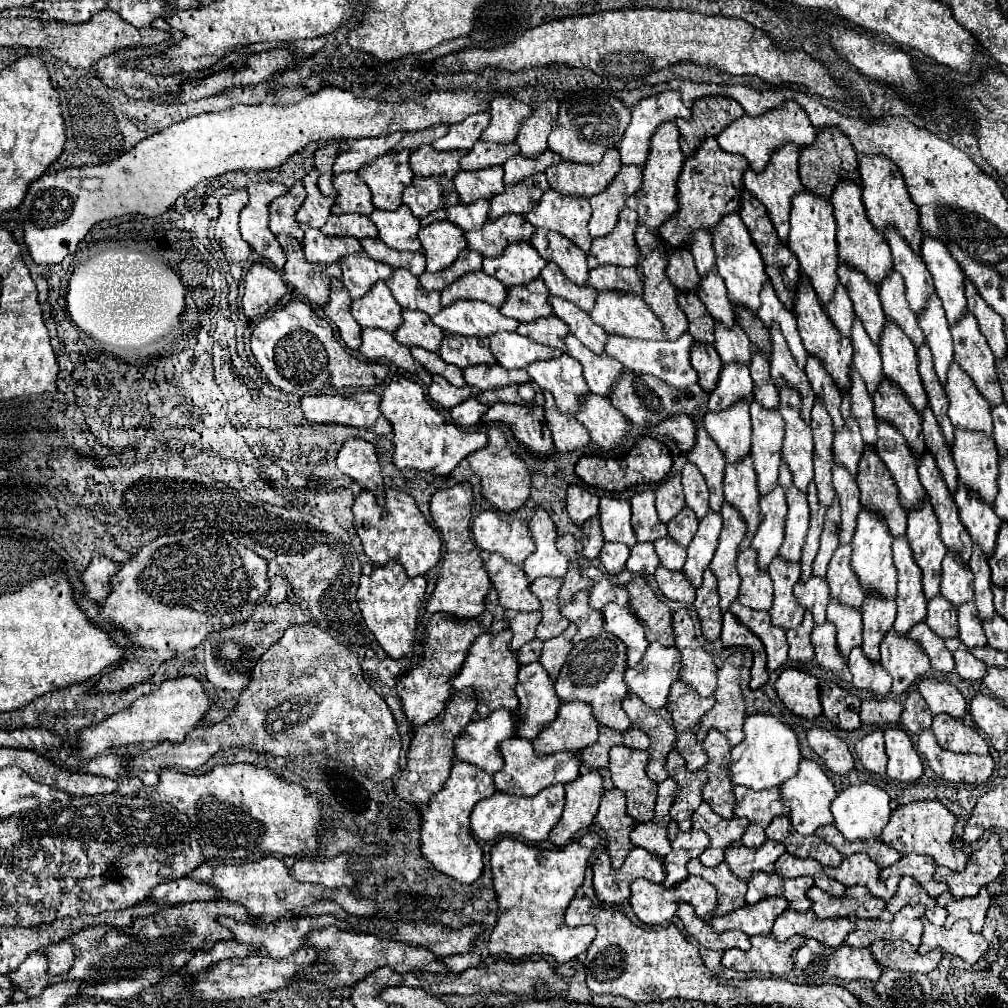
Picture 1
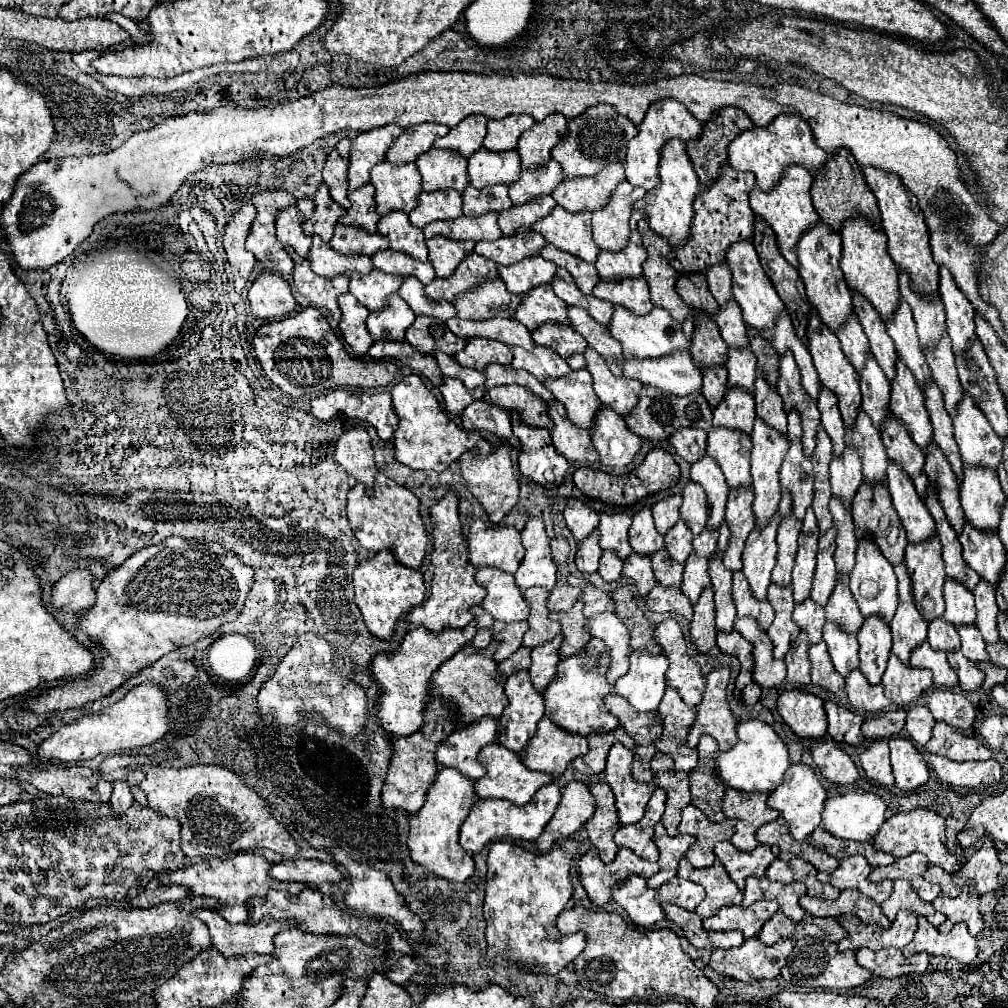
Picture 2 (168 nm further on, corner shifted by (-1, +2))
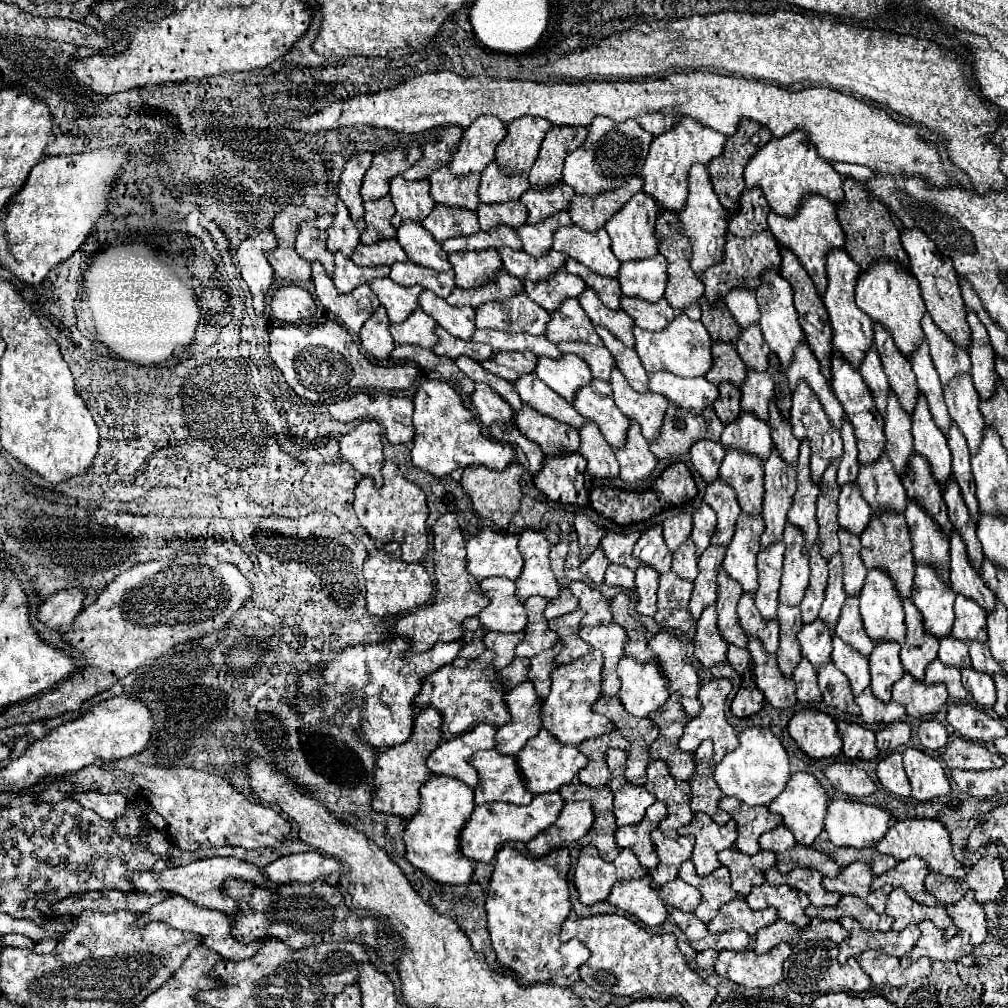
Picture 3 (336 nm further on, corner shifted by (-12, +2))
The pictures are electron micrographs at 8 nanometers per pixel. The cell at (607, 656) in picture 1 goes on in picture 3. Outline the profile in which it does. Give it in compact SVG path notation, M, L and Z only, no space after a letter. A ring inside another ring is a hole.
M591 650L583 658L577 658L571 664L557 666L551 672L551 694L543 702L543 728L547 728L563 744L581 744L583 740L603 736L615 730L615 724L607 716L593 710L595 700L601 698L601 678L603 674L603 654Z

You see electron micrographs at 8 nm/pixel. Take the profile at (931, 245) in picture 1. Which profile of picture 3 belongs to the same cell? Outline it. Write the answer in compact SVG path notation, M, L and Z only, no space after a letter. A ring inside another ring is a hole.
M967 308L967 324L971 328L971 344L969 344L969 356L971 356L971 378L973 384L979 392L979 396L991 396L995 392L995 368L993 368L993 360L995 360L995 352L991 348L987 330L983 328L981 320L975 316L975 312L971 312L971 308Z

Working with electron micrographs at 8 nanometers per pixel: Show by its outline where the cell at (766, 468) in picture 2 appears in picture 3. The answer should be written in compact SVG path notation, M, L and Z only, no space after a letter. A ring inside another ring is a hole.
M773 448L769 460L765 462L765 496L761 510L765 532L761 536L761 548L767 548L771 542L781 540L787 522L787 510L795 494L795 476L797 468L793 464L787 464L779 456L779 450Z

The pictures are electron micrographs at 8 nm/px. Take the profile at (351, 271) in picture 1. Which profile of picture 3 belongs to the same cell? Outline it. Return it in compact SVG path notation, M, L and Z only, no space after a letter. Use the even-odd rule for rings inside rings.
M389 278L373 280L369 286L379 298L381 306L387 310L391 322L403 322L417 308L417 296L423 290L419 286L403 288L401 284L395 284Z

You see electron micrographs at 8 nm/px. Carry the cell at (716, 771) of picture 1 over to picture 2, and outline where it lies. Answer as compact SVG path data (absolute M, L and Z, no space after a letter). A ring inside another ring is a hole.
M702 736L698 742L698 766L690 772L690 796L692 806L702 810L710 822L722 822L724 814L720 810L722 798L724 798L724 784L720 784L720 778L716 776L716 760L714 754L718 752L718 744L712 736Z

